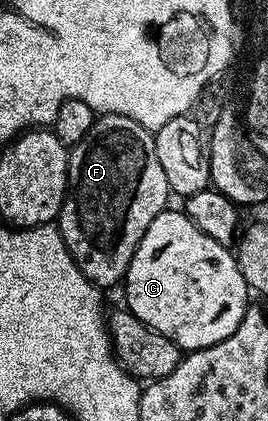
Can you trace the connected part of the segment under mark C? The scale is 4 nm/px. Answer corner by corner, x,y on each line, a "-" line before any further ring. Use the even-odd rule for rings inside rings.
181,210
163,211
151,226
147,226
147,234
143,234
125,272
124,288
124,307
129,313
151,330
174,340
186,353
198,352
200,348
223,342
223,338
231,338
239,322
243,322
245,309
251,304
251,289
239,270
236,255
226,245
203,234
203,230
199,230
192,218

